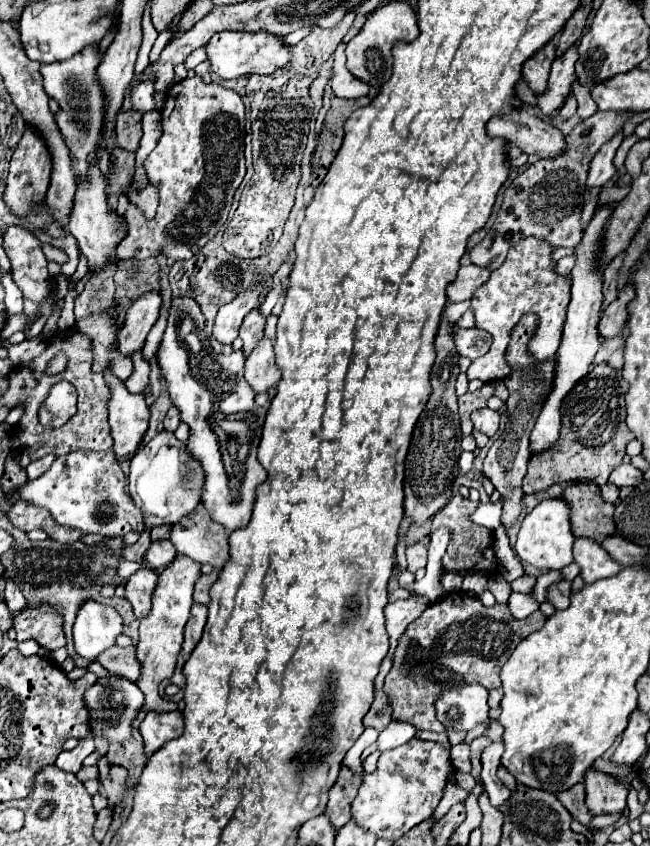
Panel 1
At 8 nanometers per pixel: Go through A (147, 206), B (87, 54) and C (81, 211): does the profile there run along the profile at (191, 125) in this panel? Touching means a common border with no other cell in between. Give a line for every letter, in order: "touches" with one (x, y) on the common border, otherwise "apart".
A: touches (158, 199)
B: apart
C: touches (121, 240)

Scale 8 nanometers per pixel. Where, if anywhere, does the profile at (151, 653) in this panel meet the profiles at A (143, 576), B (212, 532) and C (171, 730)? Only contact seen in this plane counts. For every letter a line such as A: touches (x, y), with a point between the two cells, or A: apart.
A: touches (150, 599)
B: touches (190, 558)
C: touches (157, 713)

